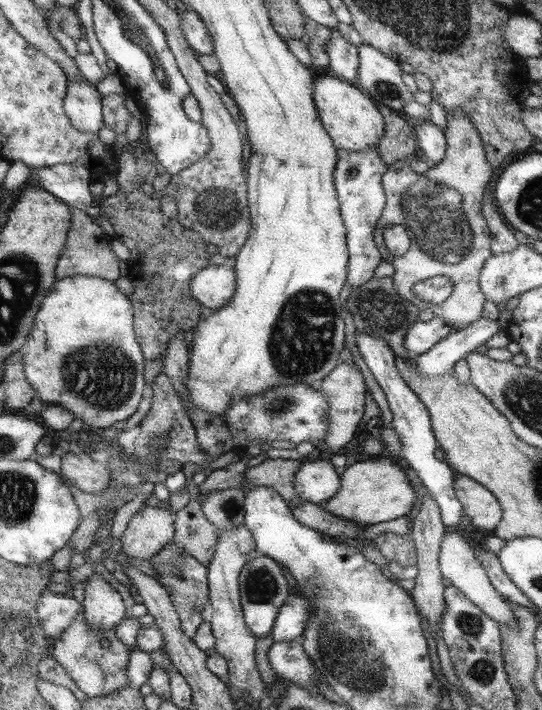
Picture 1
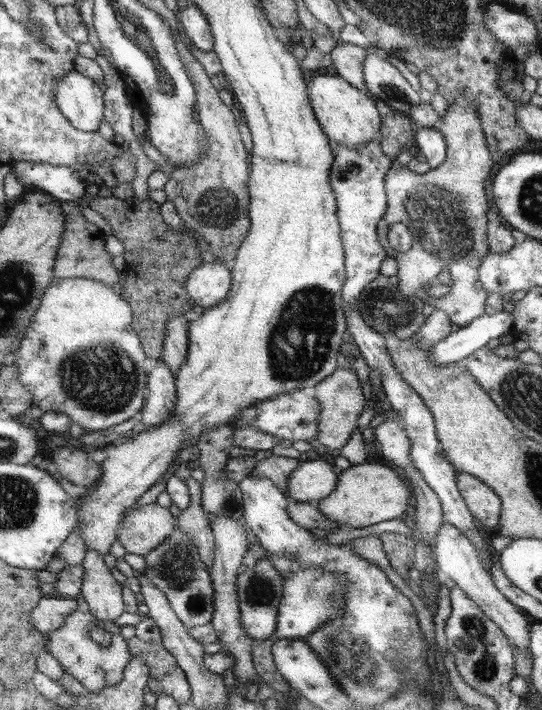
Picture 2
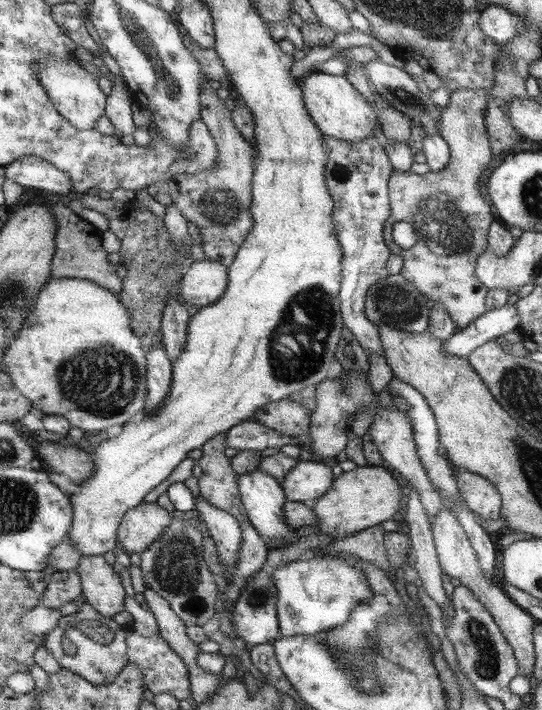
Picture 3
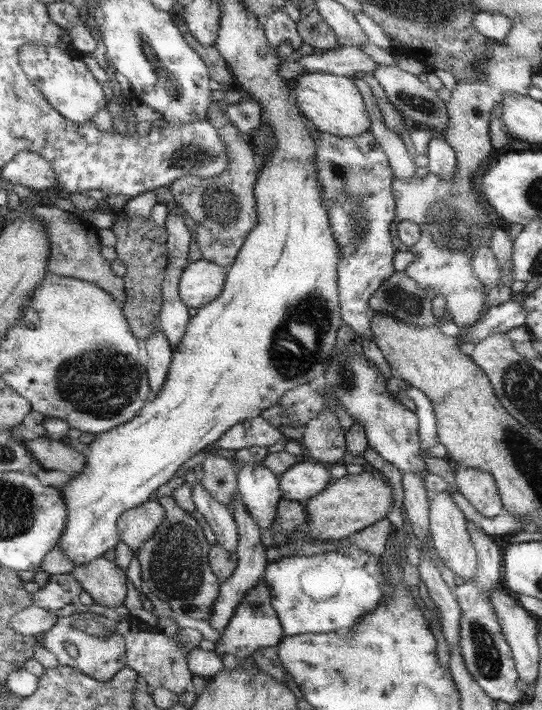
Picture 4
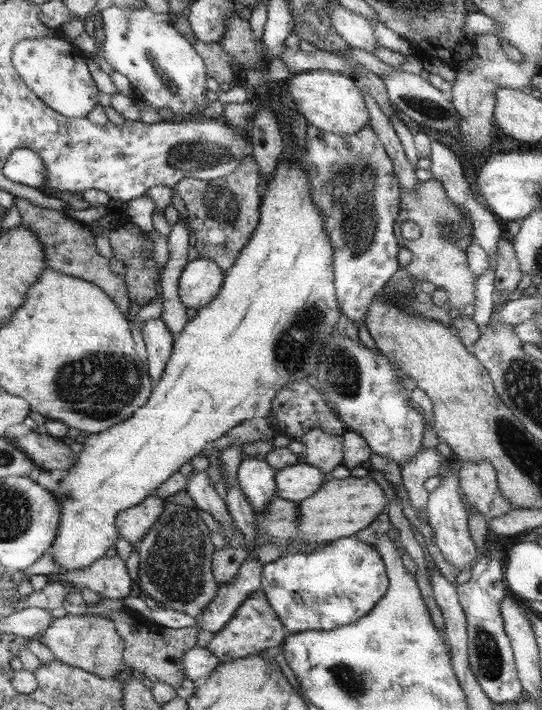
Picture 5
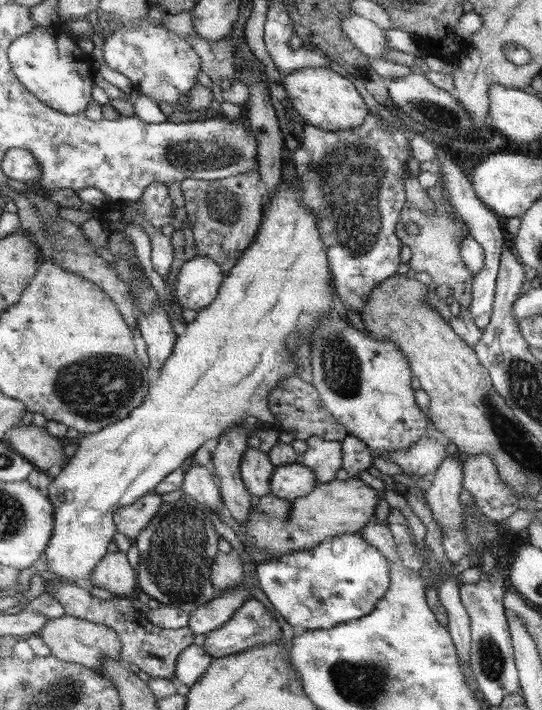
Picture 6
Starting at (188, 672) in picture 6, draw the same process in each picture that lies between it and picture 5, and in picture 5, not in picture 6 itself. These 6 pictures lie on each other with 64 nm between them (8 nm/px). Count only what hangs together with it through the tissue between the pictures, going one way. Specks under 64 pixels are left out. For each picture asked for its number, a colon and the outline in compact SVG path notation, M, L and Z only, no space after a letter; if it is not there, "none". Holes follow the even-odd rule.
5: M199 646L189 648L181 660L183 660L181 662L181 674L185 676L185 680L189 680L193 684L207 678L219 666L217 656L211 654L207 648L199 648Z

